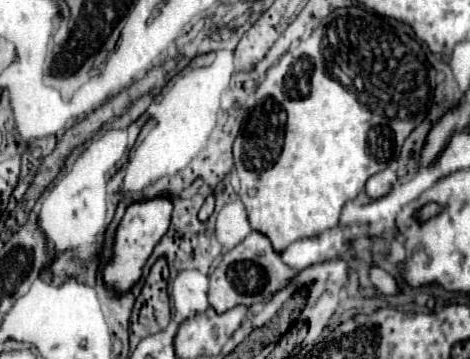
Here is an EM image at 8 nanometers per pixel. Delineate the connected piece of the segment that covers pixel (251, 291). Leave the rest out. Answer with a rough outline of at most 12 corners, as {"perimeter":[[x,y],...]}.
{"perimeter":[[252,231],[210,273],[218,313],[274,295],[296,273]]}

